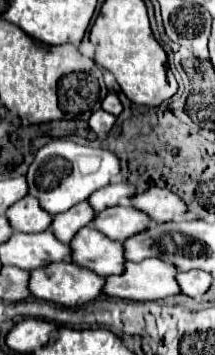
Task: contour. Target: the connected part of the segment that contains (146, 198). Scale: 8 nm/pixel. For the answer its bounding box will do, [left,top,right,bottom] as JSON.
[131,187,187,223]

